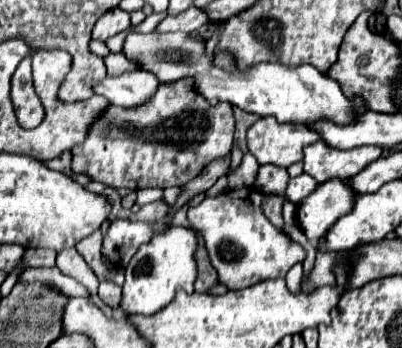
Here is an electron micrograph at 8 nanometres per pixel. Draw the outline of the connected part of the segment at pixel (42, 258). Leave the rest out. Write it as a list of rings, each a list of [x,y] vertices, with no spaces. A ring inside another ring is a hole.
[[[26,249],[22,263],[28,267],[54,267],[56,251],[52,251],[52,249]]]

